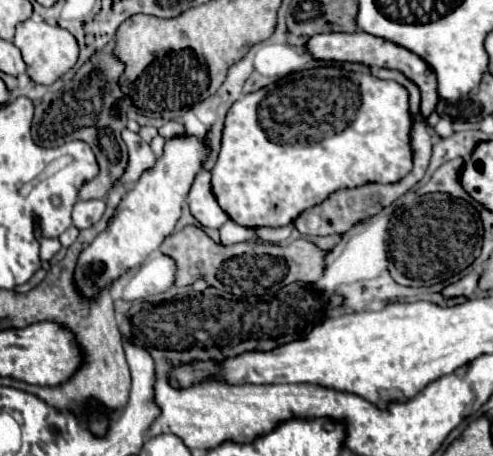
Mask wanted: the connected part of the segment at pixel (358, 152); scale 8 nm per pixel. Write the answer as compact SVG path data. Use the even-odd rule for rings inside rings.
M324 63L290 73L238 99L226 115L222 143L212 169L212 191L220 207L244 227L284 227L336 189L366 183L396 183L412 171L412 117L408 91L396 81L346 71Z

